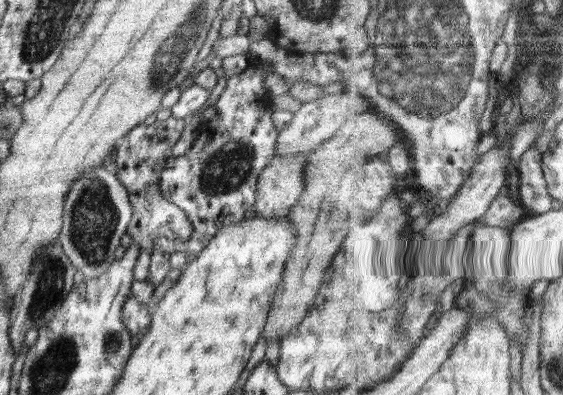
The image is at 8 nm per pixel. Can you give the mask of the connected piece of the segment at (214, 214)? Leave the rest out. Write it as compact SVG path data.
M255 58L249 61L249 65L246 66L245 70L242 70L242 73L233 75L232 77L228 78L226 81L226 87L224 91L220 94L218 100L213 105L214 110L214 119L210 119L209 121L205 122L201 127L202 137L195 141L195 146L191 148L187 153L182 154L181 157L172 157L165 162L164 172L161 174L161 193L168 201L172 204L175 204L177 207L180 207L186 213L186 217L190 223L192 223L192 237L183 243L179 242L172 242L172 240L168 240L164 238L156 238L153 241L153 248L151 250L153 252L164 252L164 253L176 253L177 251L182 251L185 254L193 254L194 253L198 256L199 253L206 248L206 246L210 243L210 240L214 237L214 235L218 232L218 230L224 228L224 225L230 224L238 224L240 220L244 217L244 212L250 208L256 202L256 191L257 191L257 180L260 176L260 173L270 164L272 158L276 155L276 141L277 141L277 134L279 133L276 131L276 126L272 121L272 115L270 114L270 100L268 92L264 89L264 78L268 76L268 74L272 74L273 66L271 66L270 62L262 61L262 58Z

